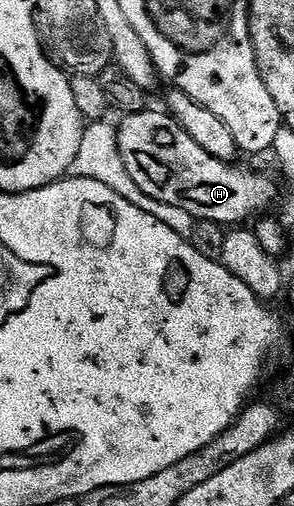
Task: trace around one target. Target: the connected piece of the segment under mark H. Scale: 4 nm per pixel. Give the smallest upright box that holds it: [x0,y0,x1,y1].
[117,111,278,226]

